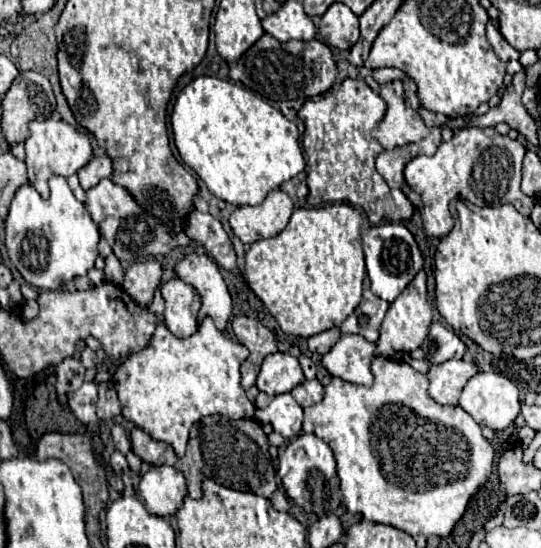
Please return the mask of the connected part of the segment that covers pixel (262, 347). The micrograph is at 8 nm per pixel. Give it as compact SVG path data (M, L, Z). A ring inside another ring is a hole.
M236 316L232 318L232 330L236 338L250 350L248 360L242 364L242 388L248 390L256 384L256 376L260 372L262 360L268 354L278 352L276 348L276 336L266 326L262 326L258 320L248 316Z

